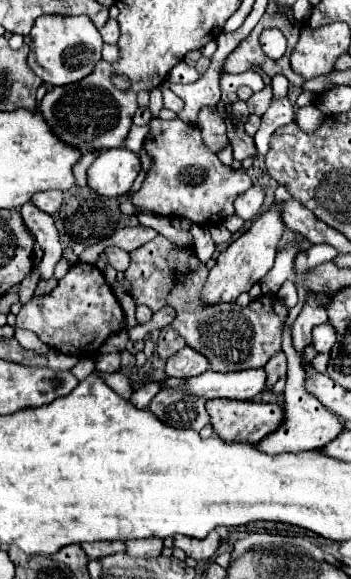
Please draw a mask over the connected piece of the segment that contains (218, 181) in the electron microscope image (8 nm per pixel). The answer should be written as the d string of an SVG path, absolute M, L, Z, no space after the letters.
M151 120L151 132L145 138L145 148L153 156L153 168L143 180L139 192L131 196L131 202L157 216L187 218L193 224L213 224L235 214L233 202L237 194L251 186L251 178L229 166L223 166L219 158L201 142L201 132L193 124L181 120Z

